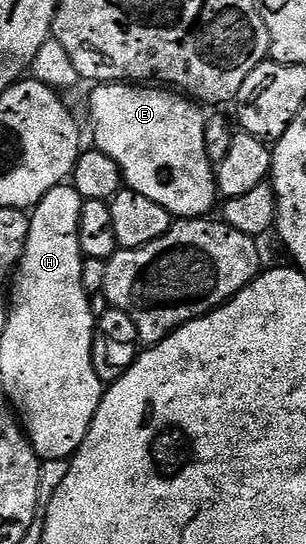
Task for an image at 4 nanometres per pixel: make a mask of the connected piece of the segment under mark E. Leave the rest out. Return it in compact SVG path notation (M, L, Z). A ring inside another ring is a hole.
M112 82L99 83L92 89L91 97L89 99L89 109L91 111L91 119L94 123L93 133L95 135L94 146L101 152L113 159L116 165L120 168L122 180L124 184L139 194L144 195L147 199L152 199L159 206L163 207L168 213L172 214L175 219L192 220L201 219L208 216L208 213L213 207L216 208L219 194L217 192L216 170L213 162L207 155L206 149L206 114L203 115L202 109L198 104L192 100L181 96L178 92L164 89L161 87L140 87L133 83Z

